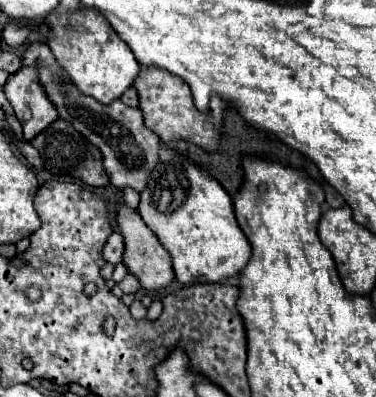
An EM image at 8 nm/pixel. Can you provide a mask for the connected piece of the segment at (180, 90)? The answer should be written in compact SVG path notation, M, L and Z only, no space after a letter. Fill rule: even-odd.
M141 68L135 88L139 92L139 108L145 118L145 126L153 130L163 144L173 142L191 142L207 152L215 152L221 142L221 128L223 128L223 108L225 102L217 96L211 98L211 110L201 114L195 104L189 86L183 80L175 80L173 74L159 70L159 68Z

